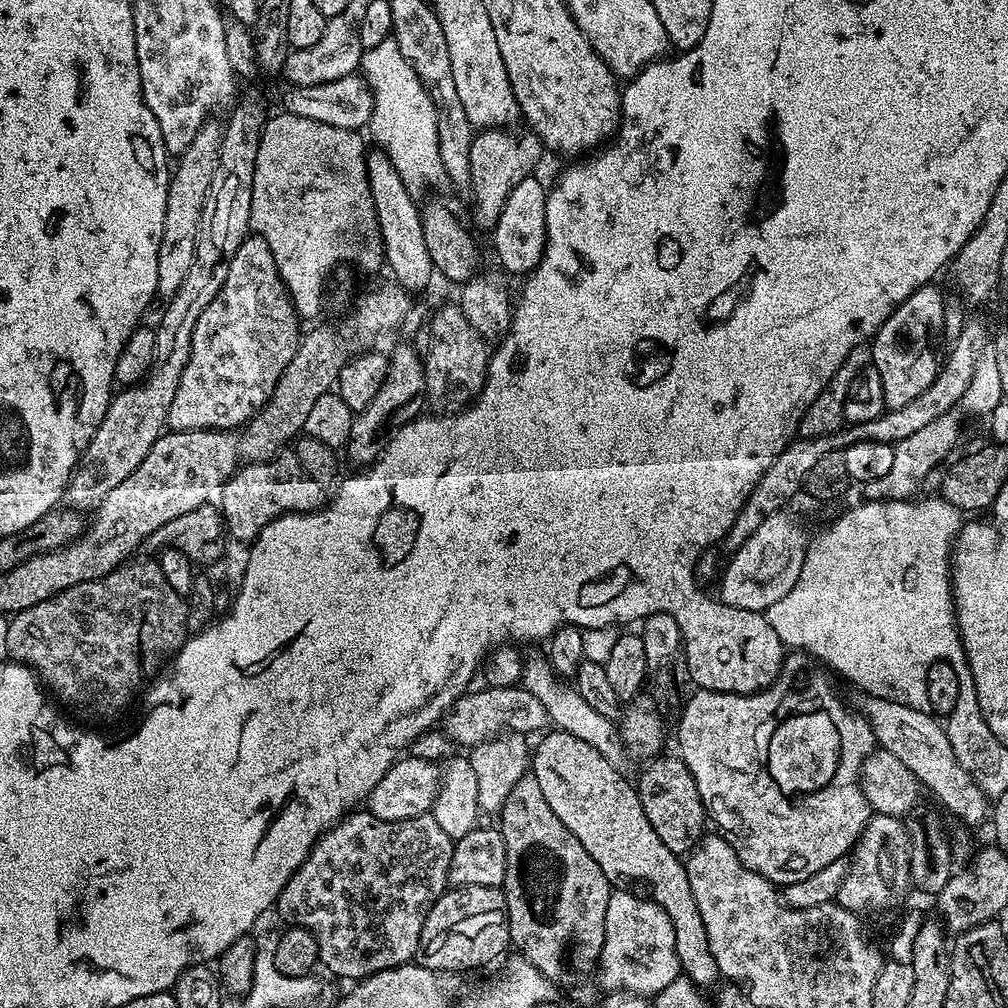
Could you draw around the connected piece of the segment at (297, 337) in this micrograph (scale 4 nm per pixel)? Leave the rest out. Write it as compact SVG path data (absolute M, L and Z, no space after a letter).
M247 235L230 262L230 274L226 274L226 282L222 282L222 290L218 290L214 302L210 302L210 306L206 306L206 310L202 310L202 318L198 318L198 326L194 326L194 338L190 346L190 362L186 362L186 370L182 370L182 382L178 382L178 394L174 394L174 402L170 406L167 427L177 432L193 432L196 428L236 430L247 424L274 394L274 386L278 386L278 378L282 378L286 366L290 366L296 351L300 349L302 339L300 323L302 323L301 317L298 315L296 307L292 305L288 288L278 274L278 266L274 260L274 254L270 252L270 246L260 236Z

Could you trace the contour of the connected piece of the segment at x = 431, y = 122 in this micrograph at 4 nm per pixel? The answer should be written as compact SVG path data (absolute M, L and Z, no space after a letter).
M389 38L367 49L360 59L359 71L372 88L374 110L370 133L377 140L379 151L394 162L398 176L413 194L445 179L444 163L440 157L438 104L431 92L418 78L414 66L402 58L398 42Z

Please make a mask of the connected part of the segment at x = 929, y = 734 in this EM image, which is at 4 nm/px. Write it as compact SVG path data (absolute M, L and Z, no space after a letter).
M869 696L859 697L859 715L866 718L870 730L874 734L877 745L883 751L894 754L916 775L925 789L928 788L966 824L980 824L989 819L990 797L987 792L980 788L978 782L972 780L972 773L962 766L962 762L954 754L954 746L950 746L948 729L943 723L940 724L931 711L912 710L897 702L887 701L886 698Z

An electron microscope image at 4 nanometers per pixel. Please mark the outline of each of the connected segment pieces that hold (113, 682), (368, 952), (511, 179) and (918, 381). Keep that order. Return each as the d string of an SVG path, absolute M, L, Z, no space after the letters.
M155 559L135 560L121 564L102 578L70 586L8 620L8 656L15 663L33 669L61 705L69 704L84 716L112 716L122 711L131 702L136 687L145 683L144 675L159 673L160 663L177 652L190 635L185 597L179 596L174 586L166 582L166 574L162 574Z
M356 810L339 820L330 831L325 832L320 837L319 842L310 850L306 862L286 882L282 894L277 898L274 905L275 911L280 911L280 916L288 926L305 928L316 936L316 941L320 947L320 964L328 967L336 976L345 976L348 982L359 982L366 976L373 976L382 970L390 970L394 966L402 966L409 963L420 951L420 935L422 926L438 898L444 895L449 887L448 875L452 865L452 845L454 841L448 837L446 830L440 825L439 819L435 815L415 816L406 818L398 822L386 822L378 818L373 812L367 810Z
M485 128L477 131L472 137L470 146L470 189L472 188L472 200L476 203L476 220L480 224L494 226L506 206L506 200L510 198L510 192L522 182L522 178L533 175L536 163L540 160L542 145L539 138L534 134L519 136L516 130L505 130L503 128Z
M935 283L926 284L924 287L914 290L906 302L902 302L892 311L890 318L877 330L870 343L872 346L871 367L878 370L878 378L882 378L882 394L884 395L885 409L901 408L911 402L913 398L918 398L922 390L926 390L940 372L942 363L942 348L940 352L940 342L945 339L943 330L943 304L945 293L940 293L936 289Z

